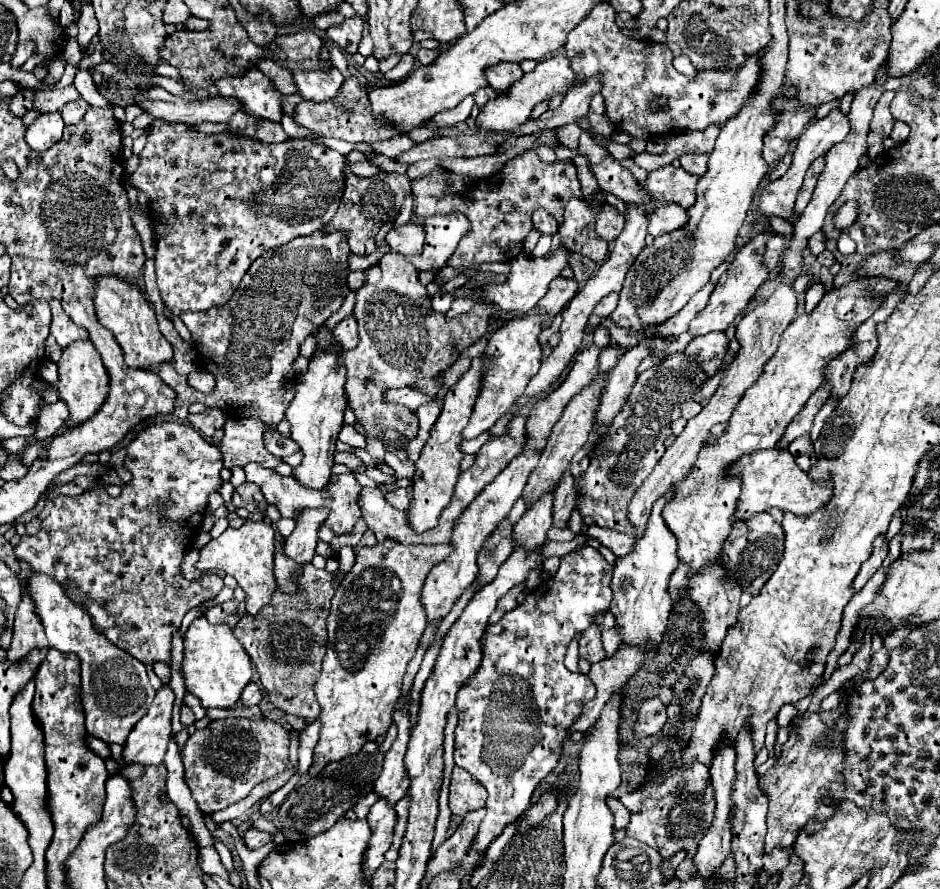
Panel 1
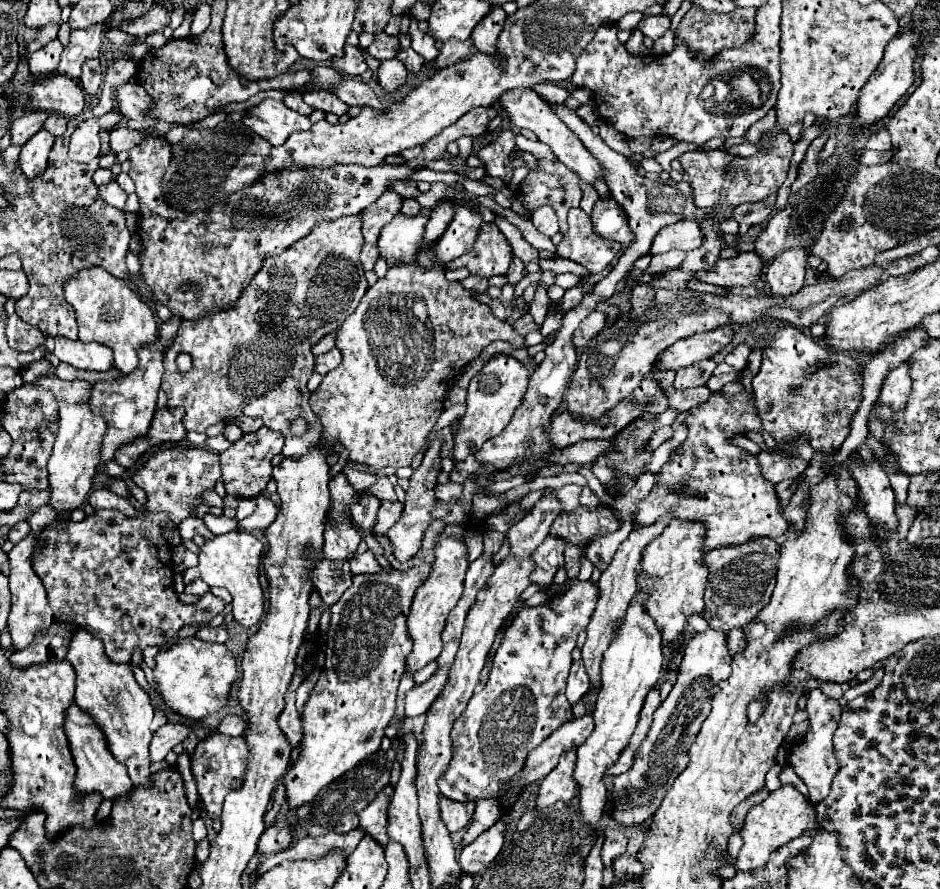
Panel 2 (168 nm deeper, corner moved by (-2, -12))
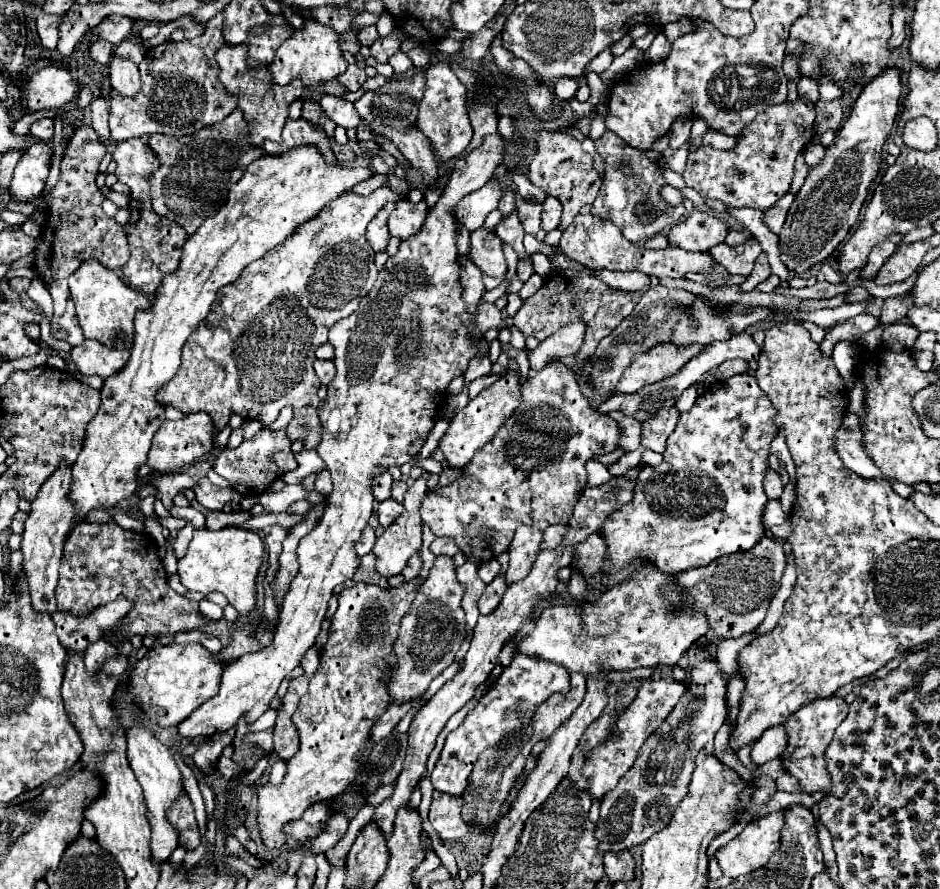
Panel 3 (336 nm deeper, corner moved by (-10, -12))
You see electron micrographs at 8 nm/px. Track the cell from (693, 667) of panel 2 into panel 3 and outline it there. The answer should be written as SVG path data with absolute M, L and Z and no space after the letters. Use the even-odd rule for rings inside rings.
M717 658L701 660L691 670L687 690L671 710L671 716L667 716L667 720L663 720L663 724L641 746L631 770L611 792L603 796L601 818L595 832L599 838L599 850L631 850L667 826L675 806L687 794L687 784L691 780L691 772L695 770L695 756L701 748L713 752L713 738L729 716L725 696L727 680L717 664Z

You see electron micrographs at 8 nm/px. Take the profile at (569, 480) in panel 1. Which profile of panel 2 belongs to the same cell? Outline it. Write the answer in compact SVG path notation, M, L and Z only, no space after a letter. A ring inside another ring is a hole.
M547 536L547 540L543 540L543 544L535 550L533 554L535 570L531 572L531 582L541 584L543 586L541 590L551 586L555 572L559 570L559 566L563 566L563 550L565 542L553 536Z

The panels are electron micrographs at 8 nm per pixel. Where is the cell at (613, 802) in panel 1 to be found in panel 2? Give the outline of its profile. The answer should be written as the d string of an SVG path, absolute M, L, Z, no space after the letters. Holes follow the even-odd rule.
M609 828L605 830L605 842L601 848L601 860L603 866L609 868L617 856L621 856L627 848L627 838L619 828Z

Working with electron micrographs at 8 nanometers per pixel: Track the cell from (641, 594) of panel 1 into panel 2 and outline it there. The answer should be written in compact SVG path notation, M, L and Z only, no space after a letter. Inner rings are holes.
M637 594L625 614L625 620L617 628L617 636L611 644L611 648L605 652L601 676L603 676L603 688L595 702L595 728L591 736L577 748L577 768L575 768L575 780L579 784L579 798L581 798L581 816L595 824L603 816L603 808L607 802L607 788L605 788L605 772L611 764L615 764L621 750L627 746L635 724L639 720L639 712L643 708L643 700L647 692L655 686L661 664L663 664L663 648L659 630L655 628L655 622L651 616L647 616L643 608L643 594Z

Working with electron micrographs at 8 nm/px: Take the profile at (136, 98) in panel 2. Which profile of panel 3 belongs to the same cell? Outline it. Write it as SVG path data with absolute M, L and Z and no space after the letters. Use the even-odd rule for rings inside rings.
M113 58L109 62L111 74L111 86L113 90L117 90L121 96L135 96L141 88L141 80L139 80L139 70L131 60L125 58Z

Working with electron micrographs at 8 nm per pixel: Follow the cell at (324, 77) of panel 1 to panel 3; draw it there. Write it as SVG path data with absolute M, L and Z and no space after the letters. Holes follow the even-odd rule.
M323 96L319 104L321 104L323 112L325 112L337 126L343 126L345 130L357 128L357 126L361 124L361 116L357 114L353 102L349 102L349 100L343 100L343 98L337 98L337 96Z

